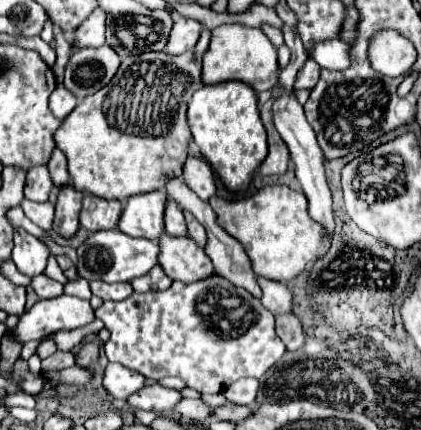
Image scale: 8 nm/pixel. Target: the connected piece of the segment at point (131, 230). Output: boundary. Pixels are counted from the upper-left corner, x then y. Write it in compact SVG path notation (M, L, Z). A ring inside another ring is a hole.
M152 191L130 197L124 205L118 223L120 231L124 231L130 237L160 239L160 235L164 233L166 201L168 201L166 191Z

